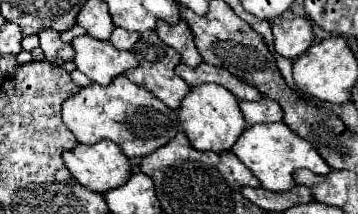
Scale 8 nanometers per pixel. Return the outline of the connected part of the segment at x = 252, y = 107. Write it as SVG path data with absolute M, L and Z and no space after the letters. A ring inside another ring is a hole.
M265 96L259 102L239 102L239 108L249 126L259 122L279 122L283 118L283 110L279 102Z

